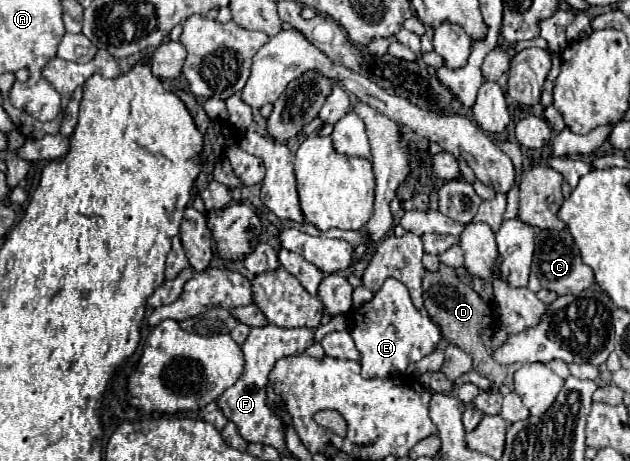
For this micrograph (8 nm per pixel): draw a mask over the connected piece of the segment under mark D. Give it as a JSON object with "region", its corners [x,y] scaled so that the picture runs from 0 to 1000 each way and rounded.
{"region":[[[698,575],[695,588],[689,588],[689,592],[676,588],[676,597],[673,597],[673,666],[683,683],[683,692],[698,709],[705,740],[740,761],[752,783],[756,809],[778,822],[781,826],[778,848],[790,852],[794,835],[810,826],[810,800],[806,800],[806,792],[787,787],[781,779],[781,761],[775,761],[762,735],[762,718],[768,718],[768,709],[784,709],[778,662],[768,657],[765,644],[749,623],[743,623],[740,614],[733,614],[724,601],[721,579]]]}

